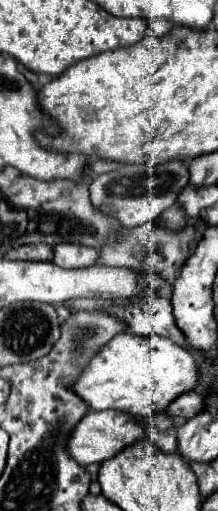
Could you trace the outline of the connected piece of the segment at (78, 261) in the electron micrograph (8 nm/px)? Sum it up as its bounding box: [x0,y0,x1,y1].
[54,243,98,267]

